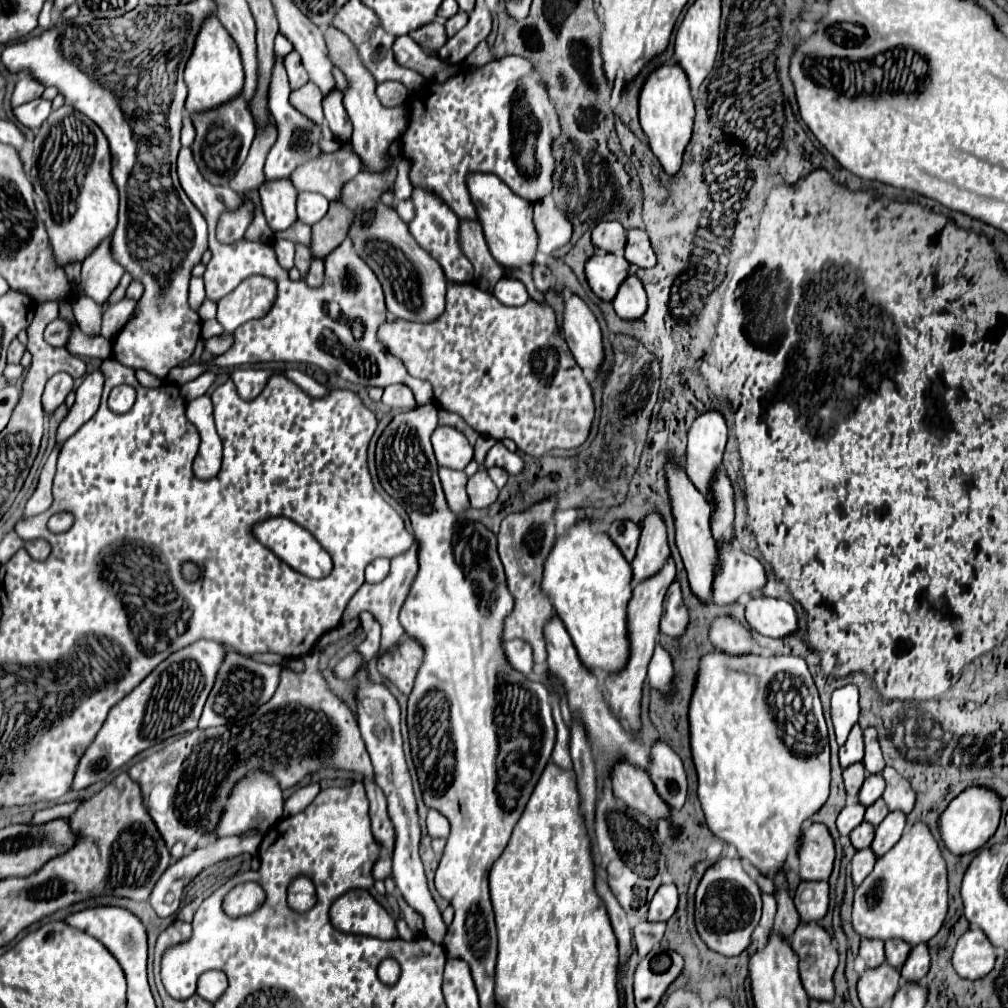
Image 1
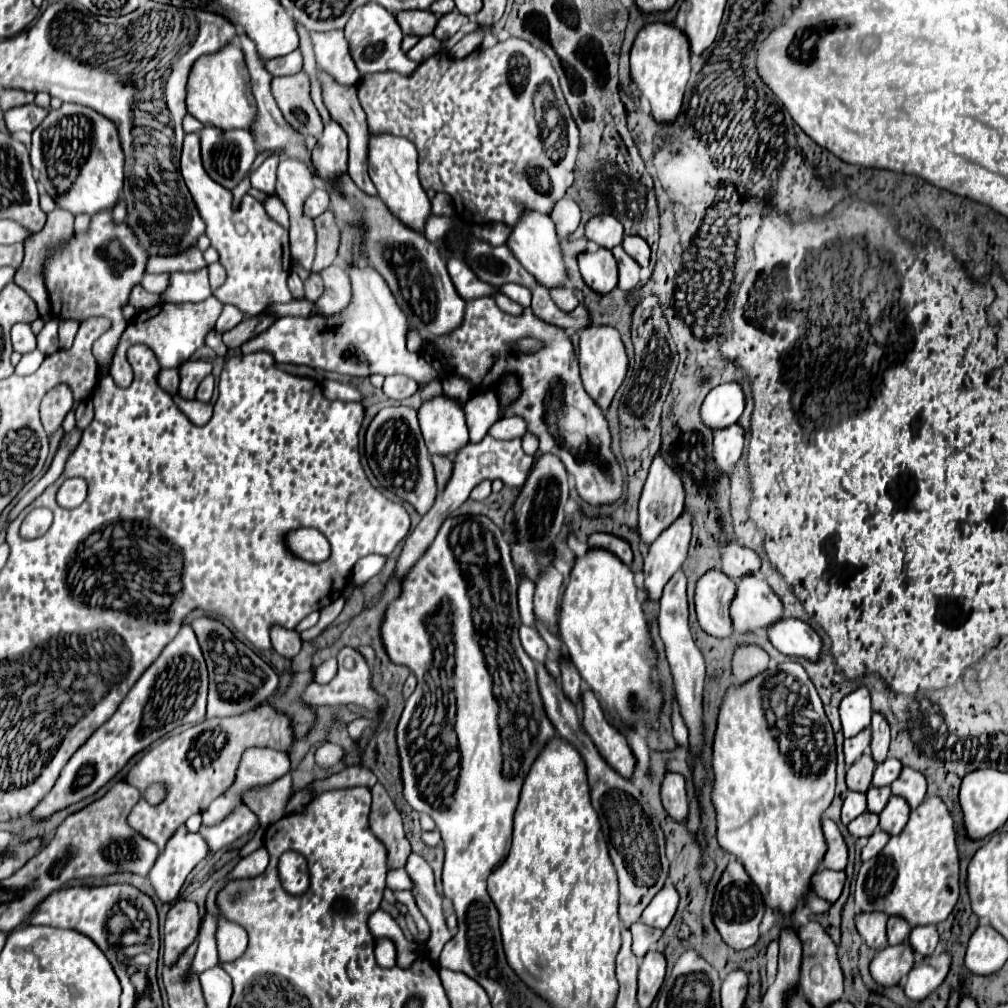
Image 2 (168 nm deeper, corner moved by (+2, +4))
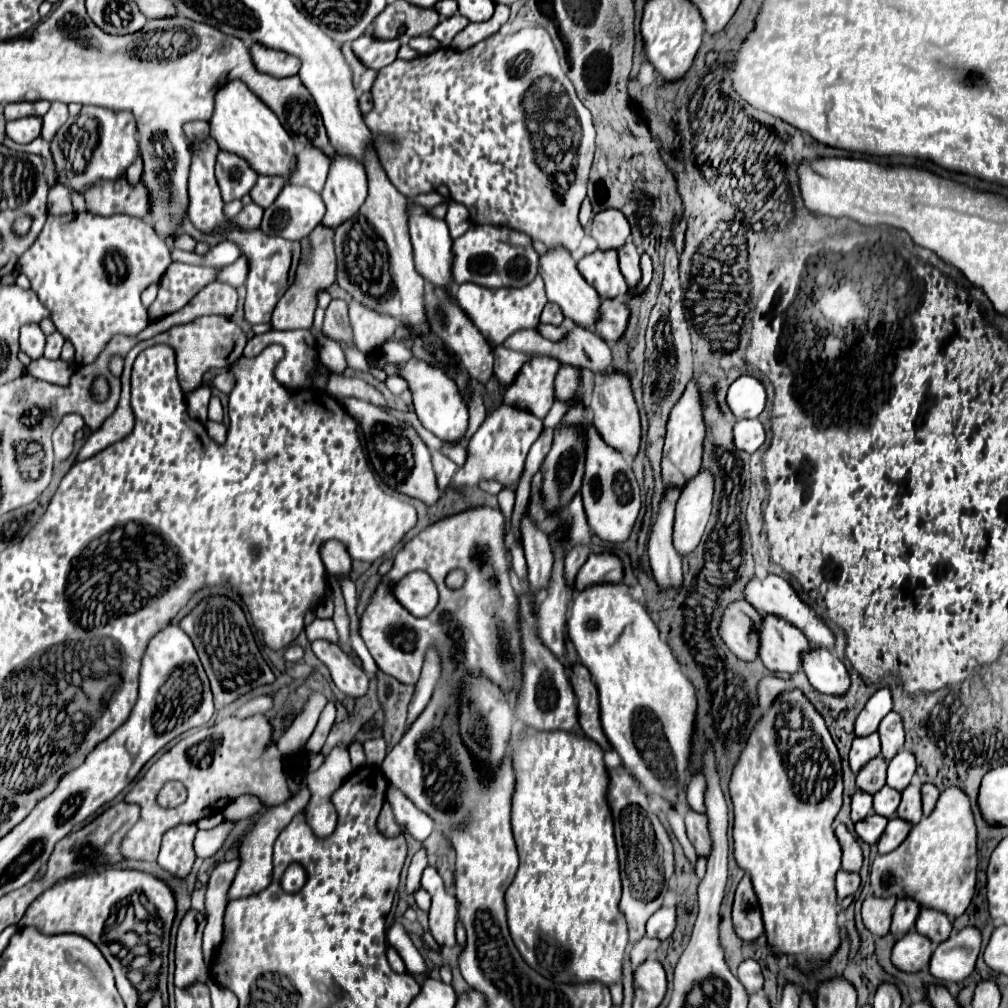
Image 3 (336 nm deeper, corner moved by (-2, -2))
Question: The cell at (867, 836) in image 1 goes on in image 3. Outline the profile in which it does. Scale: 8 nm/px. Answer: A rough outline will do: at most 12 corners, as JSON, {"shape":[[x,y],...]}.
{"shape":[[870,814],[856,822],[856,834],[868,844],[880,840],[888,818]]}

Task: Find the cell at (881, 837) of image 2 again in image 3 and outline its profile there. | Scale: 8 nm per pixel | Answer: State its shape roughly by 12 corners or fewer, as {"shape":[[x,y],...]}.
{"shape":[[890,818],[878,852],[888,854],[906,840],[914,824]]}

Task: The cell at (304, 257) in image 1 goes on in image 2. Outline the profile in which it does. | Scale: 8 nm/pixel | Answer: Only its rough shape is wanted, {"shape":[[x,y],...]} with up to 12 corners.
{"shape":[[310,272],[304,280],[306,300],[314,302],[322,294],[322,278]]}

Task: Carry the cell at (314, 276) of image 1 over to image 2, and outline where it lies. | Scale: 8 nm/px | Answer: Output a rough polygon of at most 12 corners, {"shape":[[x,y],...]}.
{"shape":[[344,268],[320,272],[324,292],[314,302],[318,314],[332,316],[350,302]]}

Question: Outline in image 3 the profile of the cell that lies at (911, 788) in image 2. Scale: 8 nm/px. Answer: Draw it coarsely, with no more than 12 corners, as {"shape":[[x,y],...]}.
{"shape":[[934,784],[922,786],[924,816],[932,814],[940,790]]}

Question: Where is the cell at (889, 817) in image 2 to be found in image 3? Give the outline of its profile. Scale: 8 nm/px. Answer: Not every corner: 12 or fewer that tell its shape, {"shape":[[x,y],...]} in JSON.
{"shape":[[920,784],[902,792],[896,816],[918,824],[922,818]]}

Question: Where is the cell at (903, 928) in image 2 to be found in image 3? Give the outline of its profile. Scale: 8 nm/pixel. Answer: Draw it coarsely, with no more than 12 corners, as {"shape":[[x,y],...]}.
{"shape":[[896,900],[890,932],[902,938],[914,926],[920,904]]}

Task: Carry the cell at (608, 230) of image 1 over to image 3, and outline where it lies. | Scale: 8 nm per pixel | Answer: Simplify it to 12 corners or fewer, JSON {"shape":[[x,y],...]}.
{"shape":[[622,212],[594,216],[592,236],[600,250],[618,250],[630,236]]}

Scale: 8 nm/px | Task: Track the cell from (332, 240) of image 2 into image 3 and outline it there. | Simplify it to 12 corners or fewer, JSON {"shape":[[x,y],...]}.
{"shape":[[334,232],[308,236],[312,256],[280,298],[274,330],[310,328],[318,292],[336,280]]}

